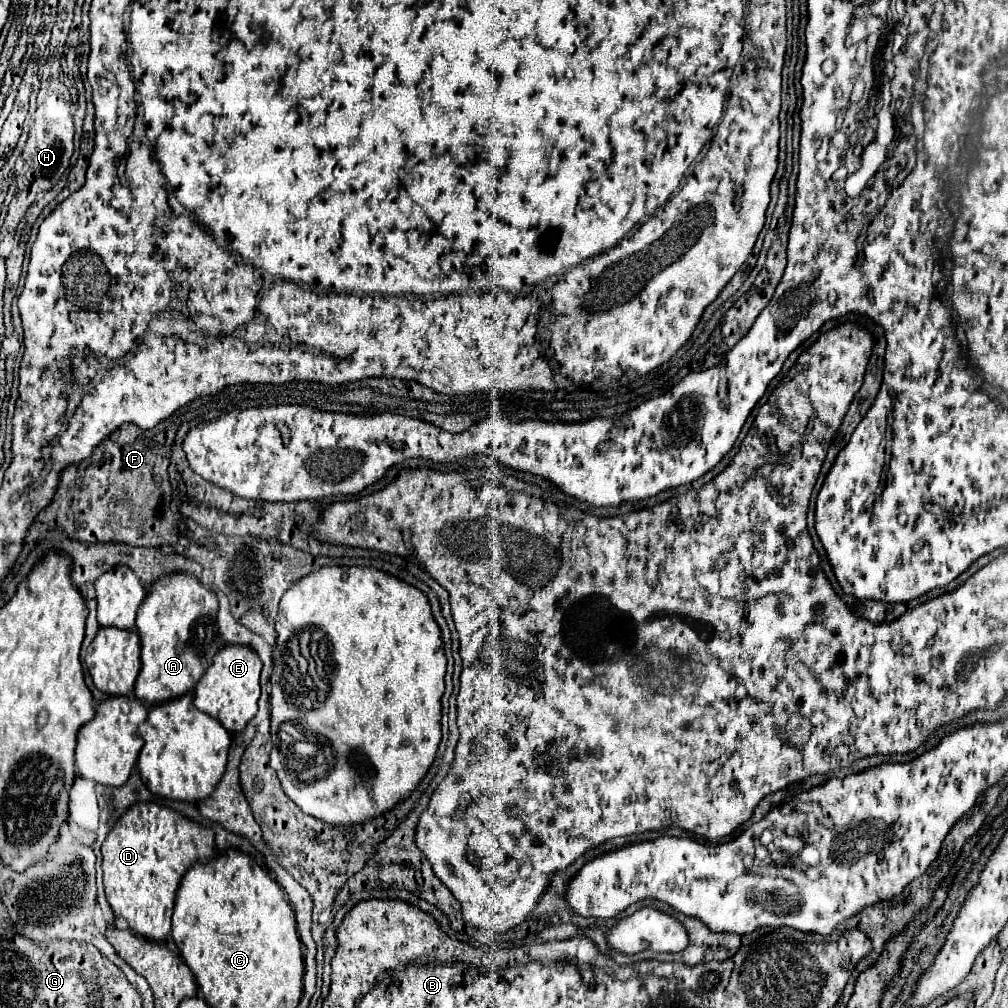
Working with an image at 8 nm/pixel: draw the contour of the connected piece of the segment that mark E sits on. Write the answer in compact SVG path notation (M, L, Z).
M224 646L216 652L212 666L204 672L194 690L194 704L202 712L216 718L228 732L242 732L242 728L256 716L260 698L260 670L262 660L250 648Z

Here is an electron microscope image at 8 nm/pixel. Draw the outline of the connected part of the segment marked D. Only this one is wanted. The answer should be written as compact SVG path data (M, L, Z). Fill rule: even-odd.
M138 802L130 806L114 824L102 844L102 870L106 898L114 910L126 918L130 930L148 940L168 940L174 894L184 872L198 860L210 860L216 854L214 832L188 820L176 810Z

